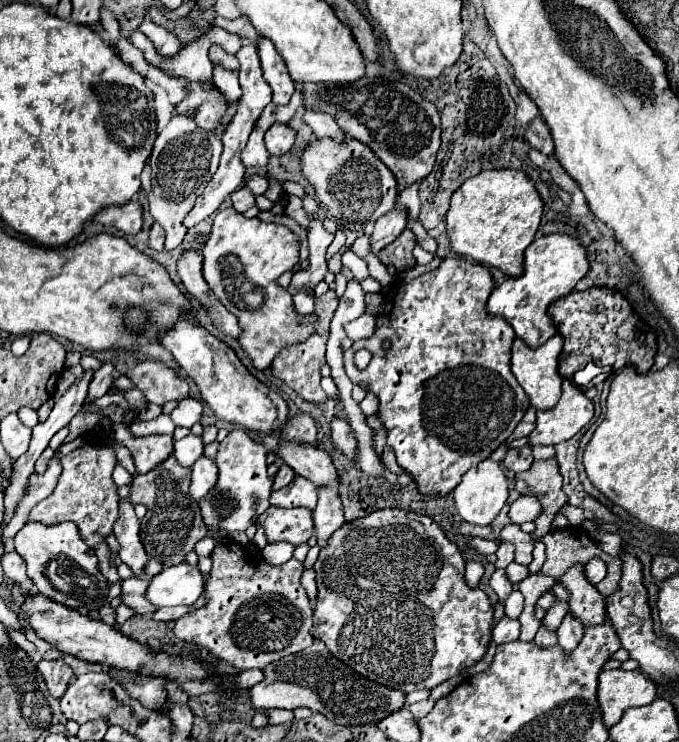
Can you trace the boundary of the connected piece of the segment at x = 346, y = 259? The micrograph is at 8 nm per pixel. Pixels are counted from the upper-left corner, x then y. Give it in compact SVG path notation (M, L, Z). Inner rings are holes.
M352 250L346 252L346 256L342 256L342 264L352 272L352 276L356 280L362 280L362 278L368 278L368 268L366 268L366 262L356 256Z

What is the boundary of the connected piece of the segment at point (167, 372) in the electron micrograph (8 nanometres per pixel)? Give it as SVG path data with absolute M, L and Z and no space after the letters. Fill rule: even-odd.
M144 360L126 372L134 388L138 388L144 398L152 404L164 406L170 400L182 400L188 396L188 382L180 378L172 368L162 362Z

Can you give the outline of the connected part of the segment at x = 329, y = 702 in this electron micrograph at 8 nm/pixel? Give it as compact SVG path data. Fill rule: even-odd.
M314 640L314 644L298 654L290 654L278 662L272 662L264 668L266 680L258 682L250 688L250 700L256 710L260 708L310 708L312 712L320 712L332 722L340 726L360 726L360 724L378 724L380 720L400 710L406 704L406 694L402 690L392 690L380 686L350 666L342 664L334 658L322 640ZM402 696L404 700L400 700Z

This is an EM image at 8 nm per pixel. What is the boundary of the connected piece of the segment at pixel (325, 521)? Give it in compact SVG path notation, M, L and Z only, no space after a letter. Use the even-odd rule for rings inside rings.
M336 484L318 488L318 506L314 508L314 532L318 536L318 546L324 548L334 530L344 524L344 510Z

